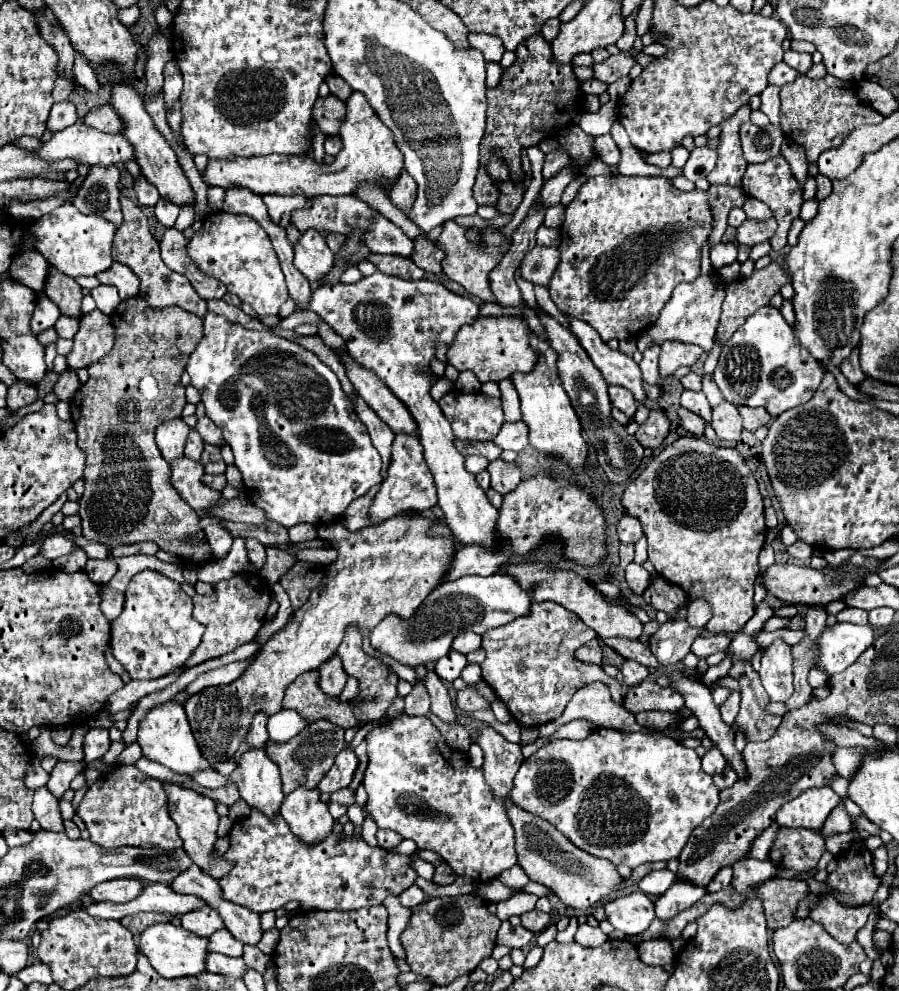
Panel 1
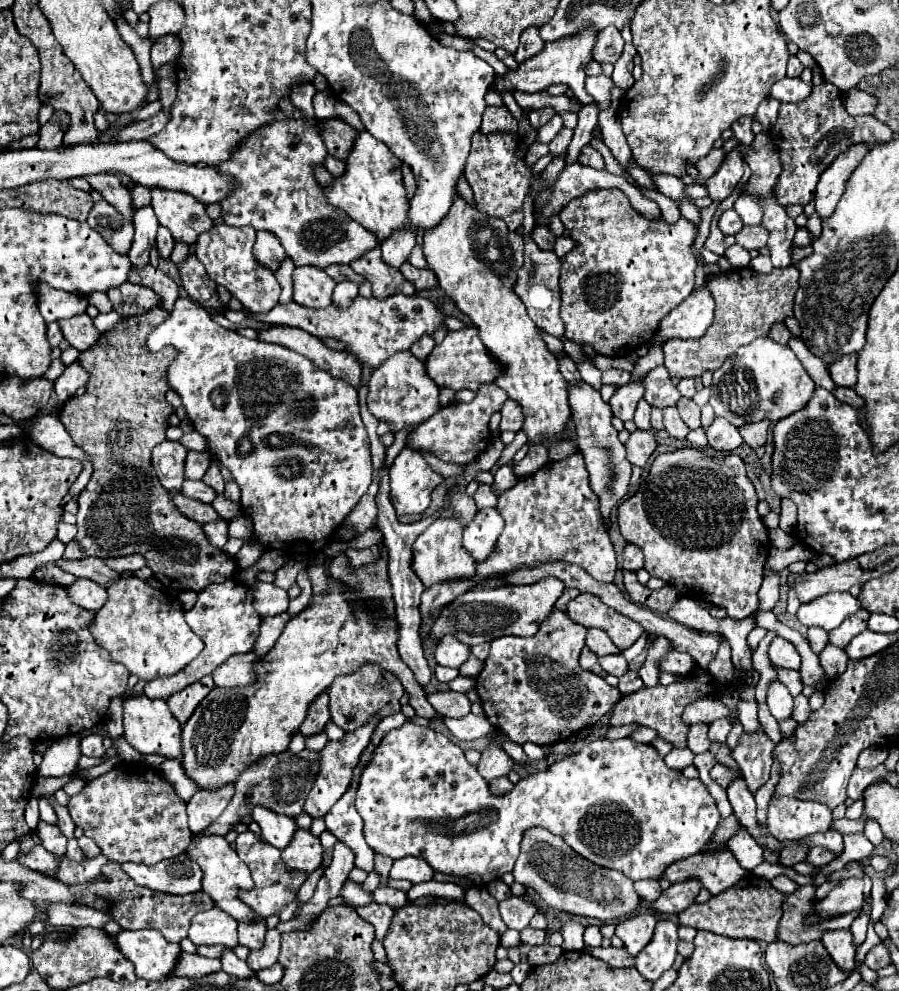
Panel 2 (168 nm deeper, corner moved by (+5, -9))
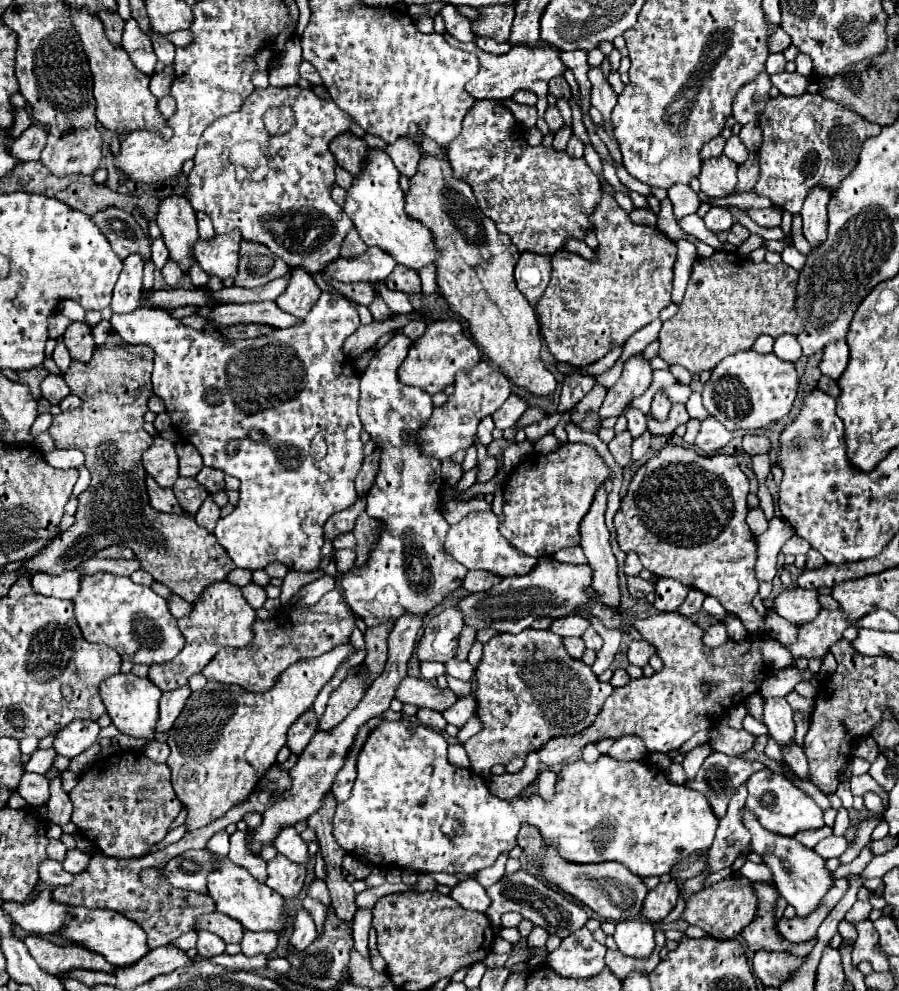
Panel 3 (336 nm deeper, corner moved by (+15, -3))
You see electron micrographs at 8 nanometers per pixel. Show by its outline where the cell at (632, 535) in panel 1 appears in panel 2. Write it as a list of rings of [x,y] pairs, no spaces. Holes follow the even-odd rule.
[[[627,542],[623,550],[623,568],[633,570],[633,572],[643,568],[643,552],[637,546],[633,546],[631,542]]]

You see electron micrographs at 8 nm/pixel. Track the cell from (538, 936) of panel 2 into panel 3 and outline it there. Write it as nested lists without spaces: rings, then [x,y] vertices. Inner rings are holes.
[[[533,928],[527,938],[527,946],[529,948],[545,948],[547,938],[549,938],[549,932],[545,928]]]

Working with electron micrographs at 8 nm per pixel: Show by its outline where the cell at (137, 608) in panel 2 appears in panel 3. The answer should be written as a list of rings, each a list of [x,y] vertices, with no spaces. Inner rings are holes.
[[[97,572],[95,576],[81,576],[81,592],[73,598],[75,618],[83,632],[83,638],[95,644],[107,644],[123,660],[133,664],[155,664],[173,660],[185,646],[185,638],[177,628],[177,620],[171,616],[167,600],[155,594],[149,586],[139,586],[125,576],[113,576],[109,572]]]

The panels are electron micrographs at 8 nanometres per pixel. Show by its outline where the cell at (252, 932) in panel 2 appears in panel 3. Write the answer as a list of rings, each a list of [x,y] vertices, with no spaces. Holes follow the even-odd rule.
[[[245,930],[241,952],[245,956],[269,956],[277,948],[277,934],[273,932],[249,932]]]

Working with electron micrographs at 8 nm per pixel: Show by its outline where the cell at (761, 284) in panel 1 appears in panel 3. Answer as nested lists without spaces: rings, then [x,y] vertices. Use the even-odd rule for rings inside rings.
[[[727,250],[715,252],[711,258],[697,258],[691,270],[685,298],[679,304],[677,314],[671,320],[663,322],[663,328],[659,332],[659,356],[667,364],[681,364],[691,374],[699,374],[703,370],[713,370],[729,354],[749,350],[761,334],[767,334],[771,338],[779,338],[781,334],[799,336],[805,328],[795,310],[797,276],[799,274],[783,262],[775,266],[769,262],[755,264],[749,258],[743,258],[741,254],[733,254]]]

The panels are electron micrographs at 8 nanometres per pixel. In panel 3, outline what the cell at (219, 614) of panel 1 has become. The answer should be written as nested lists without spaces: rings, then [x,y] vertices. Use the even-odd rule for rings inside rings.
[[[227,580],[211,584],[203,596],[195,602],[193,612],[185,618],[179,620],[179,630],[185,636],[185,648],[165,664],[151,664],[149,666],[149,678],[155,686],[161,690],[177,690],[187,686],[189,678],[193,674],[199,674],[211,658],[217,654],[217,650],[225,646],[241,648],[247,646],[253,640],[253,630],[251,624],[255,622],[255,610],[247,604],[247,600],[241,594],[241,588],[229,584]]]

